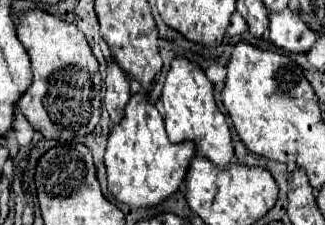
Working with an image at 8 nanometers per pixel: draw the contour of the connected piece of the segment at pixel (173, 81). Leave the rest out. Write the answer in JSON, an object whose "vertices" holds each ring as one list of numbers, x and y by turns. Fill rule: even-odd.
{"vertices":[[176,57,172,61,166,83,164,83,162,101,166,109,166,131,172,143,190,139,196,143,198,153,210,159,214,165,218,167,230,165,234,157,234,147,232,147,232,137,230,137,226,117,216,107,214,85,208,81,206,73,194,61,186,57]]}

